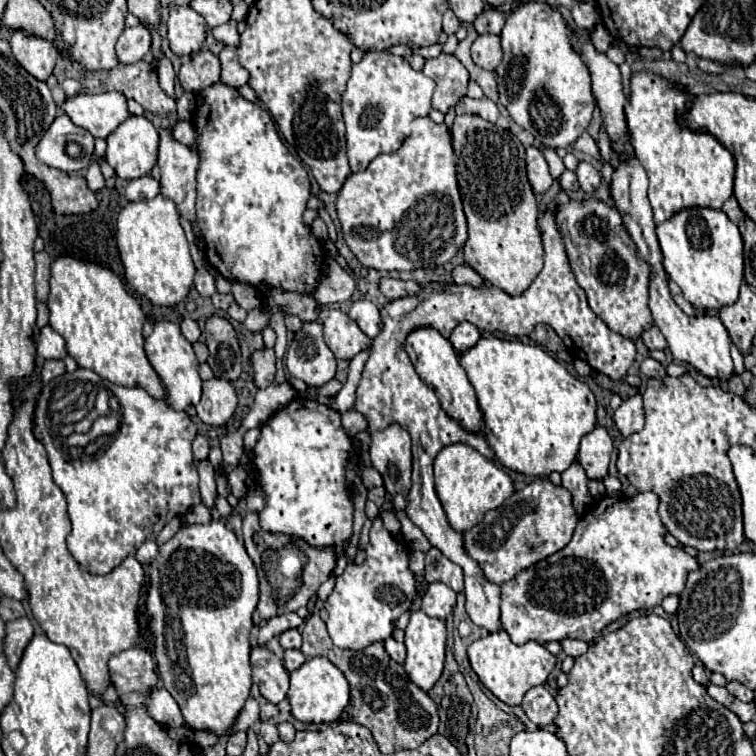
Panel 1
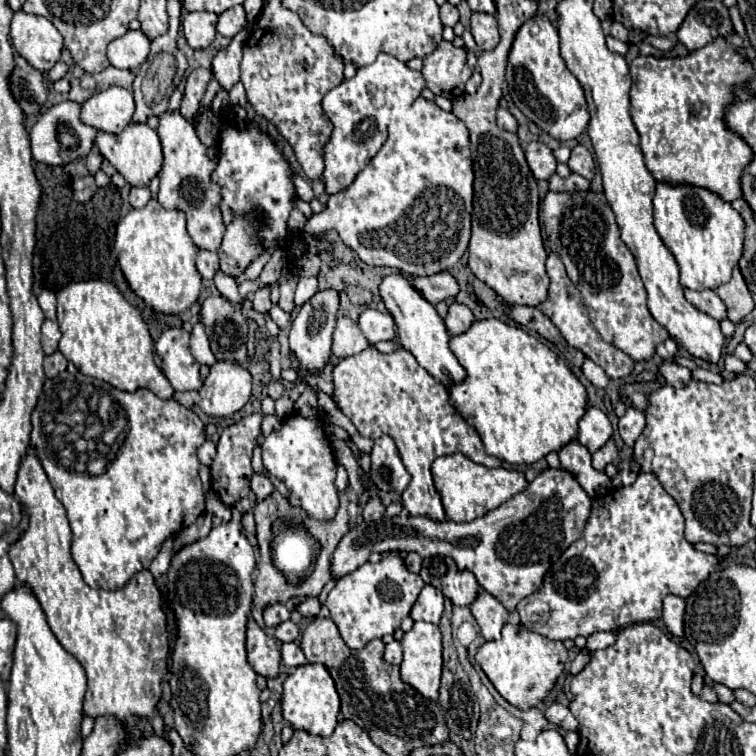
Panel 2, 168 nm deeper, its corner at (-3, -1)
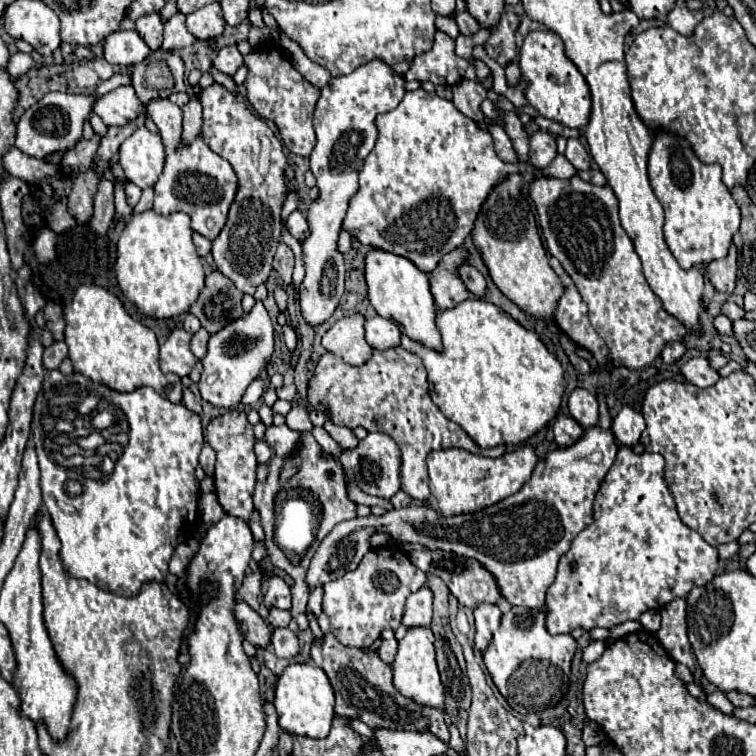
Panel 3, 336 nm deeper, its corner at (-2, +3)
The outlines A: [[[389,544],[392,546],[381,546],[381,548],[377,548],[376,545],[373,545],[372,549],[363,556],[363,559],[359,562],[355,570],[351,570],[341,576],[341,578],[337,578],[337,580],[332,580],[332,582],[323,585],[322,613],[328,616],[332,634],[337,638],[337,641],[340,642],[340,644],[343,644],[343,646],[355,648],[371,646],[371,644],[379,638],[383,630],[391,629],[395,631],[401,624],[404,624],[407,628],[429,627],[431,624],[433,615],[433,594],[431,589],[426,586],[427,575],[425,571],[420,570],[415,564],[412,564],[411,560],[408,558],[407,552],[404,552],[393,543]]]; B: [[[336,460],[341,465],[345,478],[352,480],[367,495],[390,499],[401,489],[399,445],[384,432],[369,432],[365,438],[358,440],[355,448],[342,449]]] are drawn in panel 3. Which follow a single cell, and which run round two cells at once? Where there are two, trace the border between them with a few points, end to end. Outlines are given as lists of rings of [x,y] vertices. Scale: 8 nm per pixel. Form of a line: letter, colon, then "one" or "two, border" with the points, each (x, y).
A: two, border (425, 585), (419, 587), (405, 600), (401, 617), (402, 623)
B: one

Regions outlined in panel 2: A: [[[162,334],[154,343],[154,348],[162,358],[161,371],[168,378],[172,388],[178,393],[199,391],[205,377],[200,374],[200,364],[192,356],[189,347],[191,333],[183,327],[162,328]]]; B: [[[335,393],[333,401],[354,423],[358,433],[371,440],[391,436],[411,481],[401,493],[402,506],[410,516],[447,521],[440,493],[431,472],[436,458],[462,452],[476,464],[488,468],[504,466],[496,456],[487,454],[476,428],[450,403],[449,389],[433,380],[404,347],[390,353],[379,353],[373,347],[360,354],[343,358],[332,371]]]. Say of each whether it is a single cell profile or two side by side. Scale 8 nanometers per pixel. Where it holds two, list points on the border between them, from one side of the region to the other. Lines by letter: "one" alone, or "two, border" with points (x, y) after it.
A: one
B: one

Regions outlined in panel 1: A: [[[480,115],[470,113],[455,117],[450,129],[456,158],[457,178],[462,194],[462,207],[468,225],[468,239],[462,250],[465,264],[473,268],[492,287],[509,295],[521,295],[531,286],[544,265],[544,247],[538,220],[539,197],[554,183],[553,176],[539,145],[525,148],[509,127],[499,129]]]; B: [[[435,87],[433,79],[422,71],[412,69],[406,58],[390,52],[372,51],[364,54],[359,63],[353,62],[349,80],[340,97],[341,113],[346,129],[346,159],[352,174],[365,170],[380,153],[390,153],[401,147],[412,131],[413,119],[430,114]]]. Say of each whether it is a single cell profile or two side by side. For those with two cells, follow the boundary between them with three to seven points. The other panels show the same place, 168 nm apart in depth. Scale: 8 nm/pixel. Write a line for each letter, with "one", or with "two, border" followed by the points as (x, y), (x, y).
A: two, border (526, 148), (526, 176), (534, 194), (538, 197)
B: one

